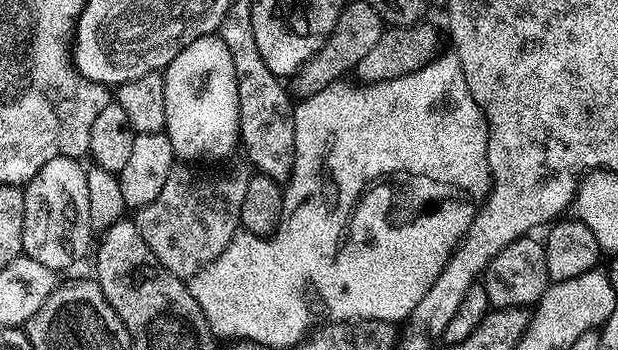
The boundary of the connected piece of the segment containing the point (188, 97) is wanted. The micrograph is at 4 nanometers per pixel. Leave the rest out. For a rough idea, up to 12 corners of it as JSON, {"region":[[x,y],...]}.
{"region":[[217,33],[164,71],[165,133],[198,164],[240,146],[232,52]]}

